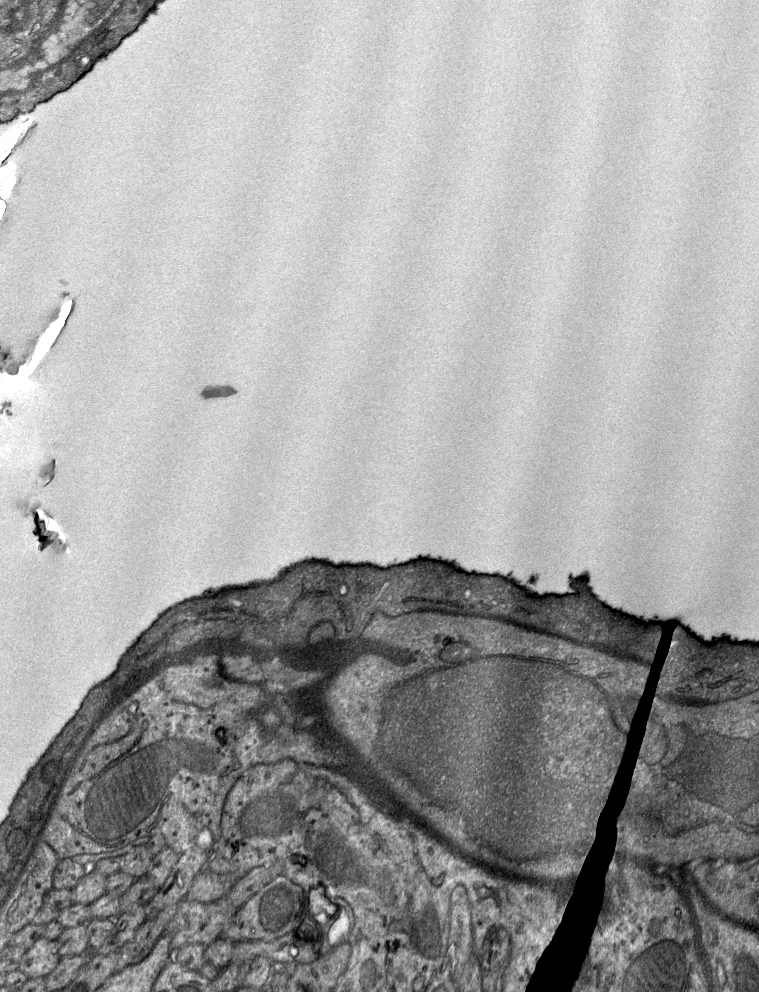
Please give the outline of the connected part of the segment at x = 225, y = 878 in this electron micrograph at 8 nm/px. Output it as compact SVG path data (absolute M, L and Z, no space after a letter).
M205 868L193 881L184 900L201 903L220 901L239 879L235 875L219 875Z

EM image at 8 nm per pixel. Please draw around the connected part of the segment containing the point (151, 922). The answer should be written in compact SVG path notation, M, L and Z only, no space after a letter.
M175 904L152 914L137 930L134 937L121 946L118 950L115 973L141 962L150 954L158 939L165 933L177 908L178 904Z

